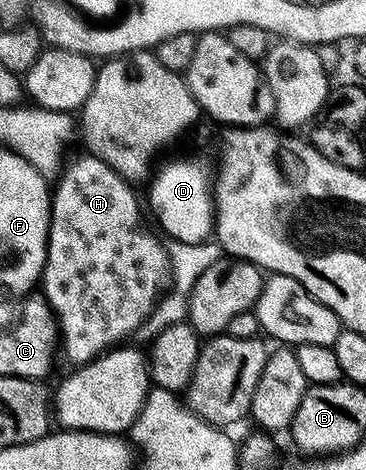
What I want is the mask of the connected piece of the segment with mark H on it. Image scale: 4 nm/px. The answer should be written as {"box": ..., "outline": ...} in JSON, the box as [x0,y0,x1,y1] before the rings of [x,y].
{"box":[40,154,171,366],"outline":[[[85,154],[78,156],[74,161],[67,163],[61,169],[57,177],[58,185],[55,183],[50,197],[50,233],[48,234],[48,246],[46,247],[46,265],[42,271],[40,281],[41,295],[45,296],[47,305],[56,321],[56,332],[60,337],[60,348],[66,355],[66,360],[70,366],[81,366],[87,364],[90,360],[95,360],[103,352],[115,347],[125,338],[129,332],[138,332],[144,323],[154,311],[164,289],[168,284],[168,277],[171,275],[170,258],[167,245],[162,245],[152,233],[146,228],[138,228],[138,196],[134,193],[135,185],[129,180],[125,180],[108,162],[104,162],[99,156]]]}

